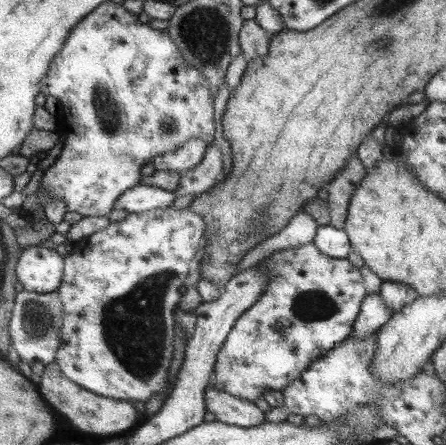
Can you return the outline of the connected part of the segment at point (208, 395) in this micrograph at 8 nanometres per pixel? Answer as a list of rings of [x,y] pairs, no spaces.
[[[212,385],[206,387],[204,398],[206,398],[206,411],[216,416],[215,421],[246,428],[267,423],[265,412],[256,404],[234,397],[226,391],[218,391]]]

